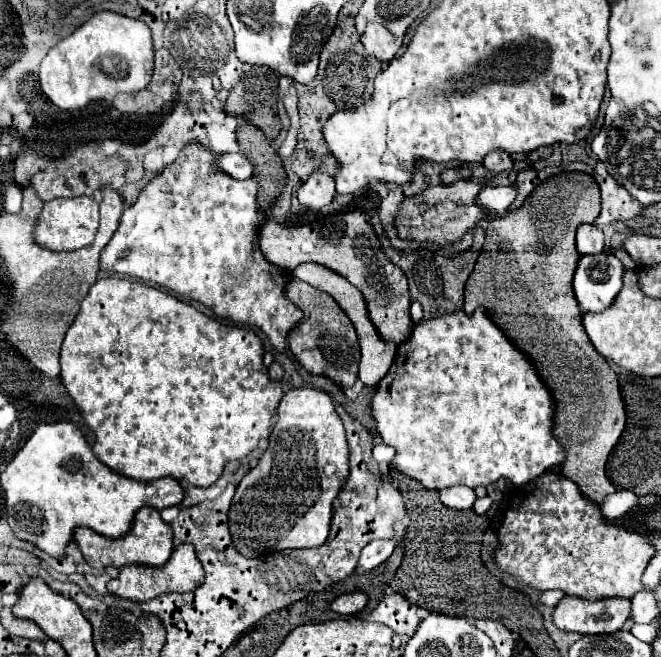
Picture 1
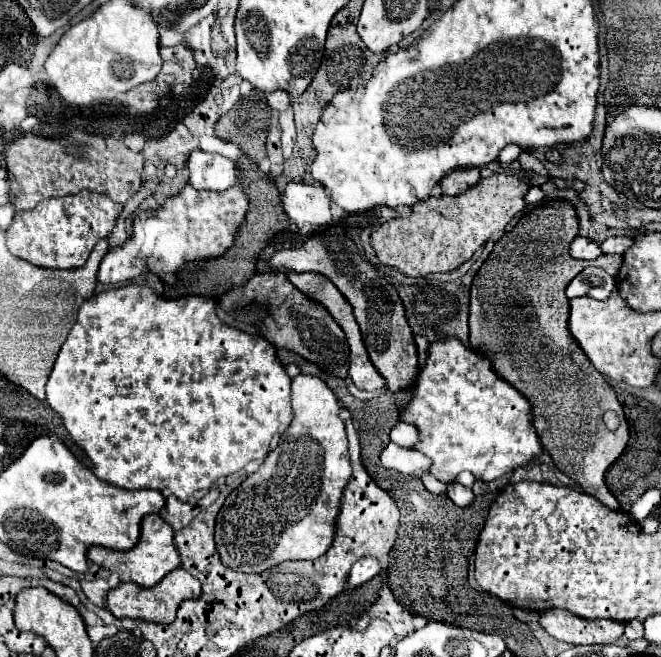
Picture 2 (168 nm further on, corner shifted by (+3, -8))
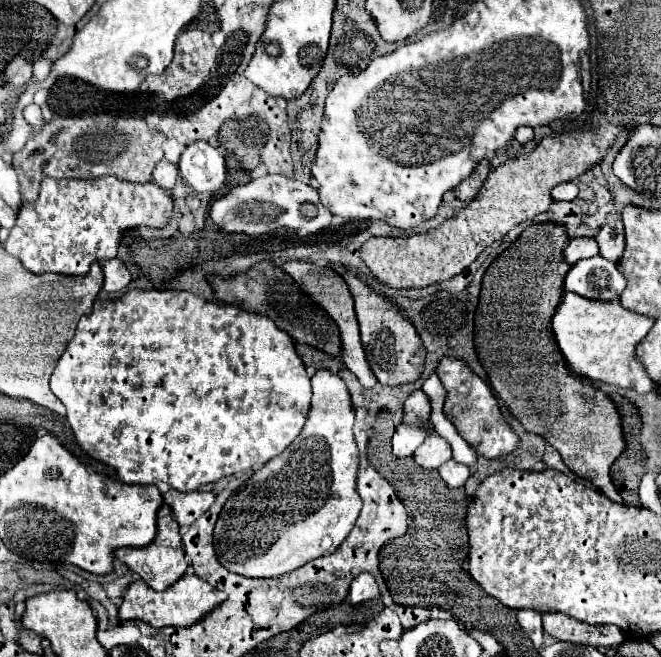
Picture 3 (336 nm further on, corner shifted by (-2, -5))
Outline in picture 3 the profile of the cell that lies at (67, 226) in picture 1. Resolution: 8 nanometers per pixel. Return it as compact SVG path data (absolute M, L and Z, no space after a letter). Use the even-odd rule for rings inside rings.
M115 176L93 180L43 178L39 198L19 208L17 224L5 242L5 250L37 274L87 274L93 262L117 256L123 232L133 226L163 228L171 210L173 198L153 182L131 184Z

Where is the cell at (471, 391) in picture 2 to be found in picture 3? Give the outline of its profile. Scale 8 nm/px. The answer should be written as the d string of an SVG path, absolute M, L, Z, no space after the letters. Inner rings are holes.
M443 356L437 366L437 376L447 392L443 412L453 422L459 436L475 450L475 454L493 460L507 456L519 448L519 436L505 420L491 386L479 374L475 374L463 360L455 360L455 356Z

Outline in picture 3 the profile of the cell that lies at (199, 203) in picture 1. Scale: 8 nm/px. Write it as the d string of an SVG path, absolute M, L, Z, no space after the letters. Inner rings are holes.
M111 258L111 260L103 262L103 274L105 274L103 290L107 290L107 292L123 290L131 280L131 274L129 274L127 266L119 258Z

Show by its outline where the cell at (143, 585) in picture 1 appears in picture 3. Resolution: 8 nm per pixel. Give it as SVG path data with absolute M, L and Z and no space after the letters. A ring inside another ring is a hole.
M193 572L183 574L175 584L171 584L163 592L155 592L143 580L135 580L123 592L123 602L119 606L119 618L121 620L143 620L151 624L153 628L165 628L165 626L181 628L181 626L195 624L199 618L203 618L209 610L213 610L223 600L225 600L225 592L207 584Z

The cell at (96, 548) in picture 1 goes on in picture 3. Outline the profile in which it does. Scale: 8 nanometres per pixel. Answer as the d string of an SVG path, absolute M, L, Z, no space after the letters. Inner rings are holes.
M163 504L159 514L157 514L157 536L155 536L155 540L145 548L119 548L119 550L115 550L115 558L119 562L123 562L131 572L139 574L141 580L147 586L161 592L161 590L169 588L175 580L179 580L179 576L183 576L187 566L189 566L181 546L183 546L183 542L181 542L181 534L179 534L179 524L175 522L169 506Z

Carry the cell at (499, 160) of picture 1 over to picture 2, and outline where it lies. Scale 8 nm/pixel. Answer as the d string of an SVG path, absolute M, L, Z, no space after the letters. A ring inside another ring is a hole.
M514 143L512 145L506 145L502 151L500 151L500 155L498 155L498 159L502 161L502 163L512 163L514 159L518 159L518 155L520 155L520 145L516 147Z

